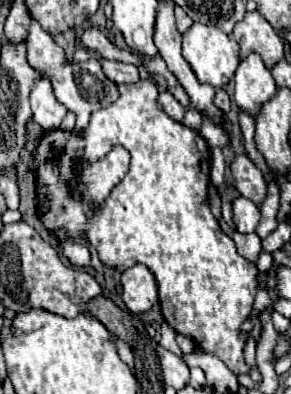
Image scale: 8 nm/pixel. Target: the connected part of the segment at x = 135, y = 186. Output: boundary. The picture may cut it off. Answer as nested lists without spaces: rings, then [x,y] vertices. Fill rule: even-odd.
[[[140,79],[140,81],[134,83],[134,85],[118,85],[118,91],[120,91],[120,97],[118,97],[118,101],[114,101],[114,105],[110,105],[110,107],[106,107],[106,109],[100,109],[100,111],[94,111],[94,113],[92,113],[90,125],[88,125],[88,129],[86,129],[84,135],[68,133],[68,131],[60,131],[60,129],[58,129],[58,131],[46,133],[46,135],[40,139],[40,143],[38,143],[36,151],[34,151],[32,169],[34,169],[34,175],[36,175],[38,183],[40,183],[38,193],[40,193],[40,211],[44,213],[44,215],[42,215],[42,223],[44,223],[46,229],[54,229],[54,231],[56,231],[58,227],[64,227],[66,235],[70,235],[70,237],[76,237],[76,235],[80,235],[80,233],[86,233],[88,239],[90,239],[90,243],[98,249],[98,255],[100,255],[102,263],[108,265],[108,267],[118,267],[120,271],[124,271],[124,269],[128,269],[128,267],[134,265],[134,263],[144,263],[144,265],[154,273],[154,277],[156,277],[158,295],[160,295],[160,307],[162,307],[162,315],[164,315],[166,323],[168,323],[172,329],[176,329],[176,333],[182,333],[182,335],[190,337],[190,339],[194,341],[194,345],[196,345],[196,349],[194,349],[196,353],[212,353],[212,355],[220,357],[220,359],[226,363],[226,367],[228,367],[234,375],[242,375],[242,373],[248,375],[248,373],[250,373],[250,365],[244,361],[244,345],[246,345],[248,339],[260,341],[260,333],[262,333],[260,315],[254,315],[254,313],[252,313],[254,297],[256,297],[256,291],[258,291],[258,267],[256,267],[256,263],[252,263],[252,261],[244,259],[242,255],[238,255],[238,251],[236,251],[236,247],[234,247],[234,241],[220,229],[218,221],[216,221],[214,215],[210,213],[210,205],[208,205],[210,149],[208,149],[208,145],[204,143],[204,139],[202,139],[194,129],[188,129],[186,125],[182,125],[182,123],[170,119],[170,117],[158,107],[158,89],[156,89],[156,85],[154,85],[152,81]],[[112,145],[124,145],[124,147],[130,151],[130,155],[132,155],[130,171],[128,171],[128,175],[112,189],[112,193],[110,193],[110,197],[106,199],[106,203],[104,203],[100,209],[96,209],[94,217],[90,219],[90,217],[86,215],[86,211],[88,211],[86,197],[74,193],[74,191],[68,187],[68,181],[74,177],[72,167],[74,167],[74,161],[78,161],[78,159],[96,161],[98,157],[104,157],[104,155],[112,149]],[[248,319],[252,319],[252,325],[254,325],[250,333],[246,333],[246,331],[240,329],[240,325],[242,325],[244,321],[248,321]]]

